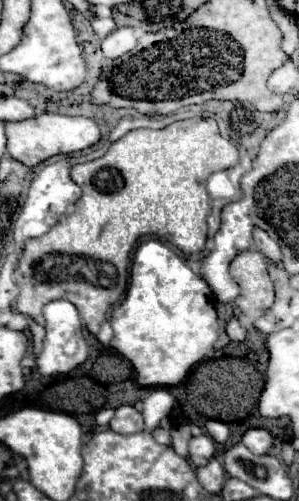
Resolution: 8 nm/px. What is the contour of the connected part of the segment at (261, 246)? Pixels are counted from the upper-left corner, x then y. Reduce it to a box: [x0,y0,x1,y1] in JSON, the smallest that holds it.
[254,228,282,264]

